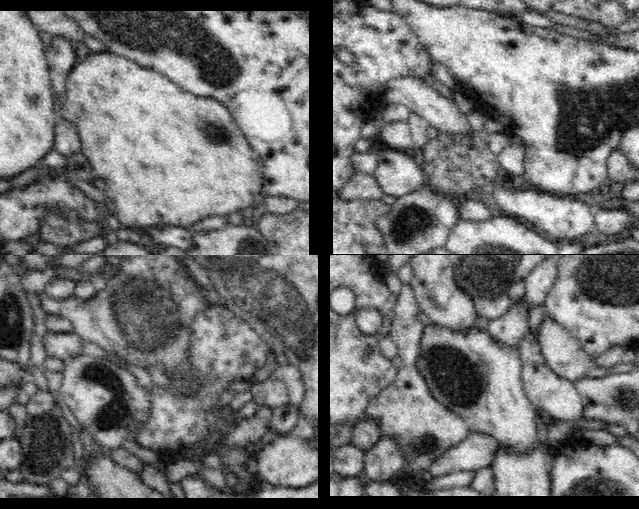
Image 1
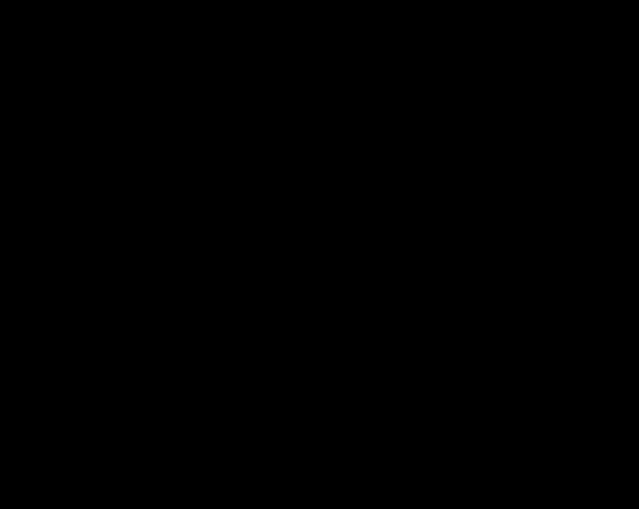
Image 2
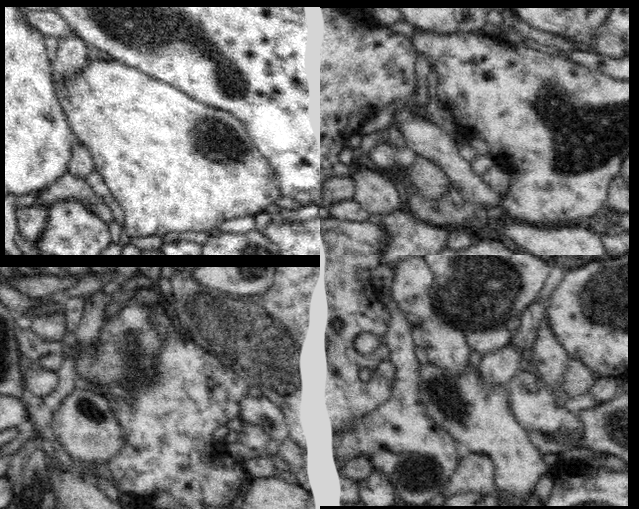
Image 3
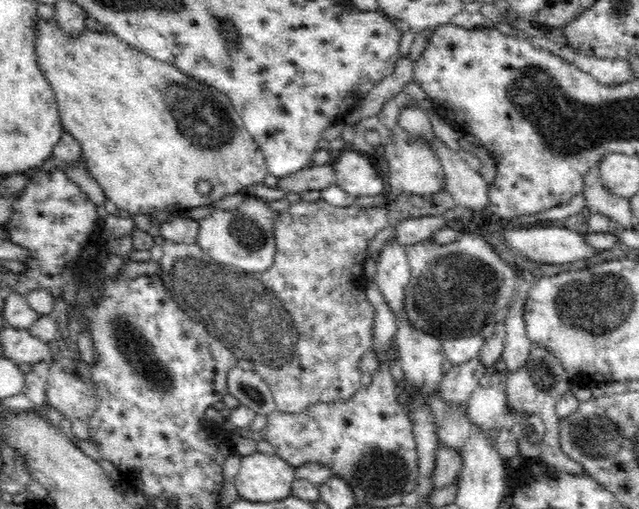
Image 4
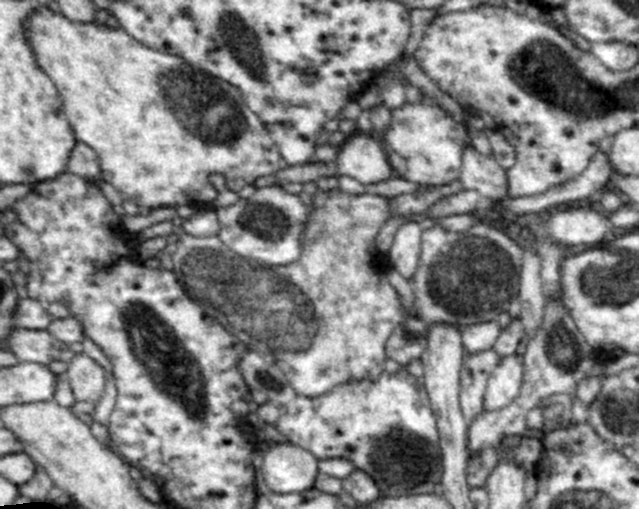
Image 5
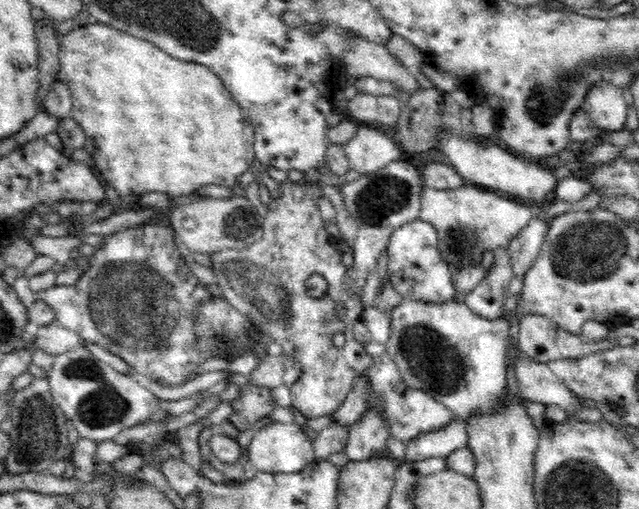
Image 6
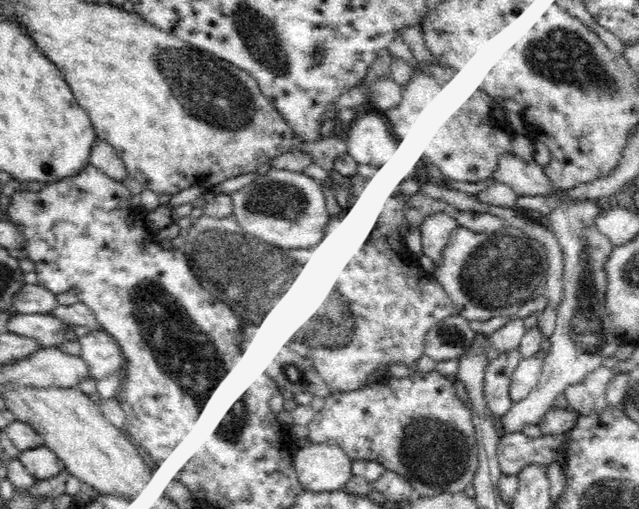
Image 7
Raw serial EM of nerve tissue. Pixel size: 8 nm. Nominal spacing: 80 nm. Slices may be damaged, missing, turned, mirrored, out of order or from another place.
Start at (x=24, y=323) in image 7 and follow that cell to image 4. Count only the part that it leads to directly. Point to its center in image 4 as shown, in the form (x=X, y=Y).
(x=20, y=347)

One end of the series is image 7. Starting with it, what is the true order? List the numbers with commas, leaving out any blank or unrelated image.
7, 5, 4, 3, 1, 6

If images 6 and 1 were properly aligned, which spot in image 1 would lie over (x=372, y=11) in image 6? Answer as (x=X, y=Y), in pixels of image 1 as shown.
(x=409, y=40)

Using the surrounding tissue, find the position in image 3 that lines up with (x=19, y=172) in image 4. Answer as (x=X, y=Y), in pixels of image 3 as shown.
(x=36, y=197)

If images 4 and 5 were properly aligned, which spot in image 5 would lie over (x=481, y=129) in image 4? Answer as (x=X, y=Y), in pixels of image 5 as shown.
(x=492, y=112)

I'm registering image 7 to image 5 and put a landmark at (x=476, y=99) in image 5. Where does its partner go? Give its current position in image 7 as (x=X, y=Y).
(x=504, y=94)

